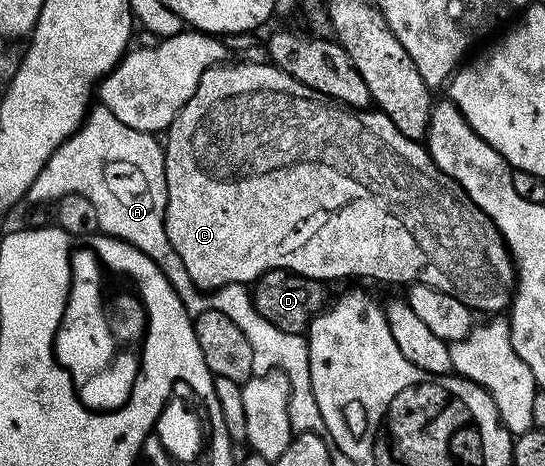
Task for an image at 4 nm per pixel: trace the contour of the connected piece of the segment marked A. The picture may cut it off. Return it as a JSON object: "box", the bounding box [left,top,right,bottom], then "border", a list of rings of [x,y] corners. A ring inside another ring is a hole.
{"box":[27,106,331,444],"border":[[[93,106],[80,130],[65,139],[56,148],[54,155],[50,155],[46,167],[42,167],[38,179],[34,179],[27,200],[32,203],[55,203],[71,193],[86,195],[86,199],[94,203],[94,211],[98,211],[98,223],[111,236],[138,247],[138,251],[150,255],[150,259],[158,263],[174,291],[184,300],[189,314],[213,309],[222,311],[222,315],[230,315],[230,320],[241,329],[242,335],[250,339],[250,347],[254,347],[253,376],[282,370],[290,379],[290,423],[293,432],[316,434],[331,444],[330,433],[326,431],[326,423],[322,420],[318,403],[314,402],[313,388],[310,386],[307,340],[301,334],[280,331],[262,319],[252,302],[248,285],[227,285],[208,292],[197,289],[186,267],[182,265],[178,251],[170,247],[164,226],[168,202],[164,151],[163,144],[155,134],[126,127],[114,118],[114,113],[108,108]]]}

